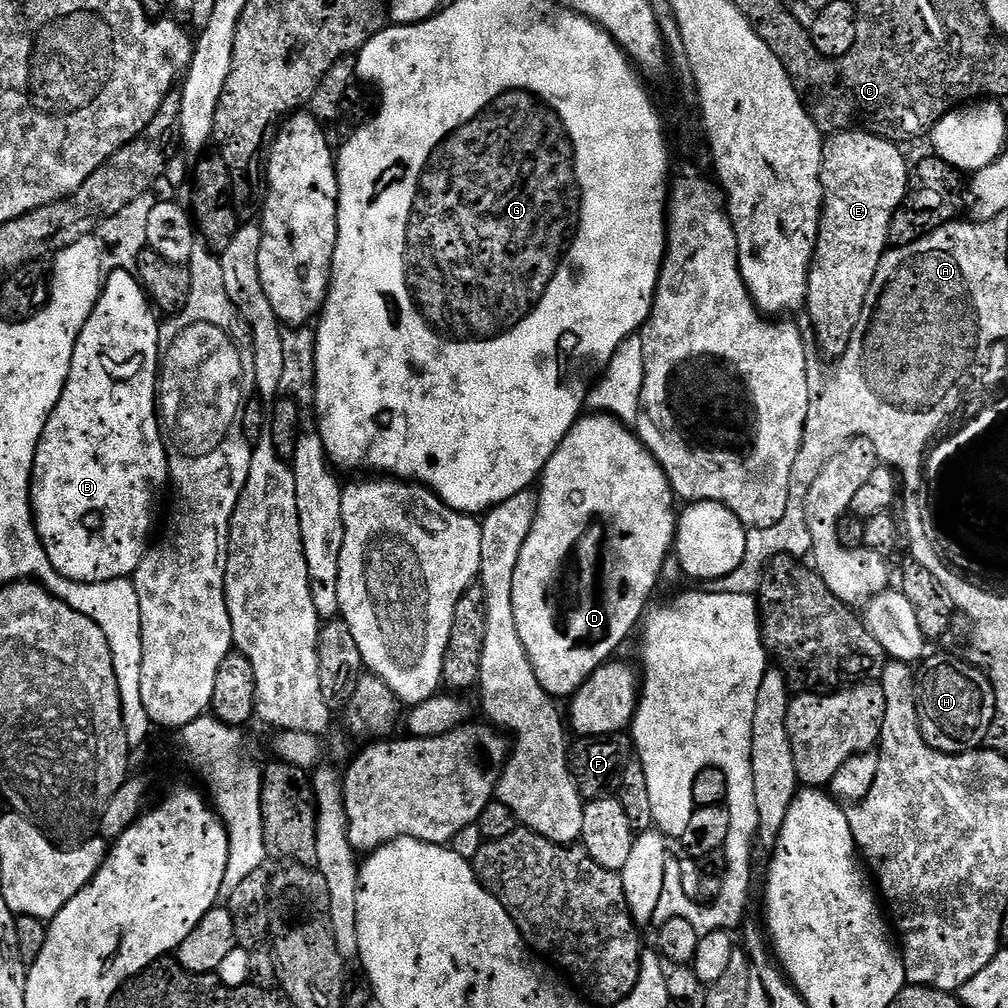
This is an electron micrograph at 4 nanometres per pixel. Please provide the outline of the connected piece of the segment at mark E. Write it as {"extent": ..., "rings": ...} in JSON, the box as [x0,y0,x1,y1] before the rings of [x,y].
{"extent":[806,130,910,358],"rings":[[[836,130],[824,142],[824,157],[820,167],[824,211],[820,214],[816,253],[812,256],[812,268],[808,272],[806,313],[812,319],[812,328],[816,331],[816,340],[821,350],[831,358],[844,356],[850,348],[850,338],[862,318],[874,274],[884,253],[890,248],[890,222],[904,200],[904,195],[908,193],[910,164],[904,161],[900,147],[899,143],[887,140],[884,136],[875,136],[873,132],[863,130]]]}

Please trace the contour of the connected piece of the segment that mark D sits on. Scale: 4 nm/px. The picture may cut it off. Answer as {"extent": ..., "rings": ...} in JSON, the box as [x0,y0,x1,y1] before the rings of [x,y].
{"extent":[514,415,678,697],"rings":[[[581,415],[566,434],[566,438],[562,438],[560,449],[548,459],[548,464],[538,481],[538,507],[534,526],[522,546],[522,554],[518,554],[518,570],[514,570],[514,623],[518,625],[518,638],[522,638],[522,646],[526,646],[526,654],[534,666],[534,674],[549,696],[571,697],[572,693],[578,691],[603,664],[609,663],[615,657],[612,655],[623,646],[624,639],[635,628],[637,631],[649,607],[648,599],[651,598],[652,591],[660,580],[660,571],[663,570],[664,563],[670,560],[670,553],[676,542],[678,512],[677,509],[672,509],[675,504],[678,504],[677,497],[652,451],[640,441],[639,435],[629,425],[623,424],[613,416]]]}

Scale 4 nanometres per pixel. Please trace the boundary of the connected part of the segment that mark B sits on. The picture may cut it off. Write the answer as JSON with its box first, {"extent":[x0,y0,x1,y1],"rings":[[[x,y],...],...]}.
{"extent":[32,272,169,584],"rings":[[[109,272],[103,281],[100,297],[86,322],[82,334],[74,346],[74,358],[62,398],[46,422],[46,430],[38,442],[32,467],[32,517],[36,520],[36,533],[58,574],[83,584],[101,584],[107,580],[122,580],[131,577],[142,562],[149,543],[148,531],[152,528],[152,503],[156,500],[156,491],[169,483],[168,455],[164,449],[164,439],[160,436],[160,418],[158,415],[158,369],[160,359],[161,321],[156,321],[157,313],[148,299],[139,279],[130,272]]]}

